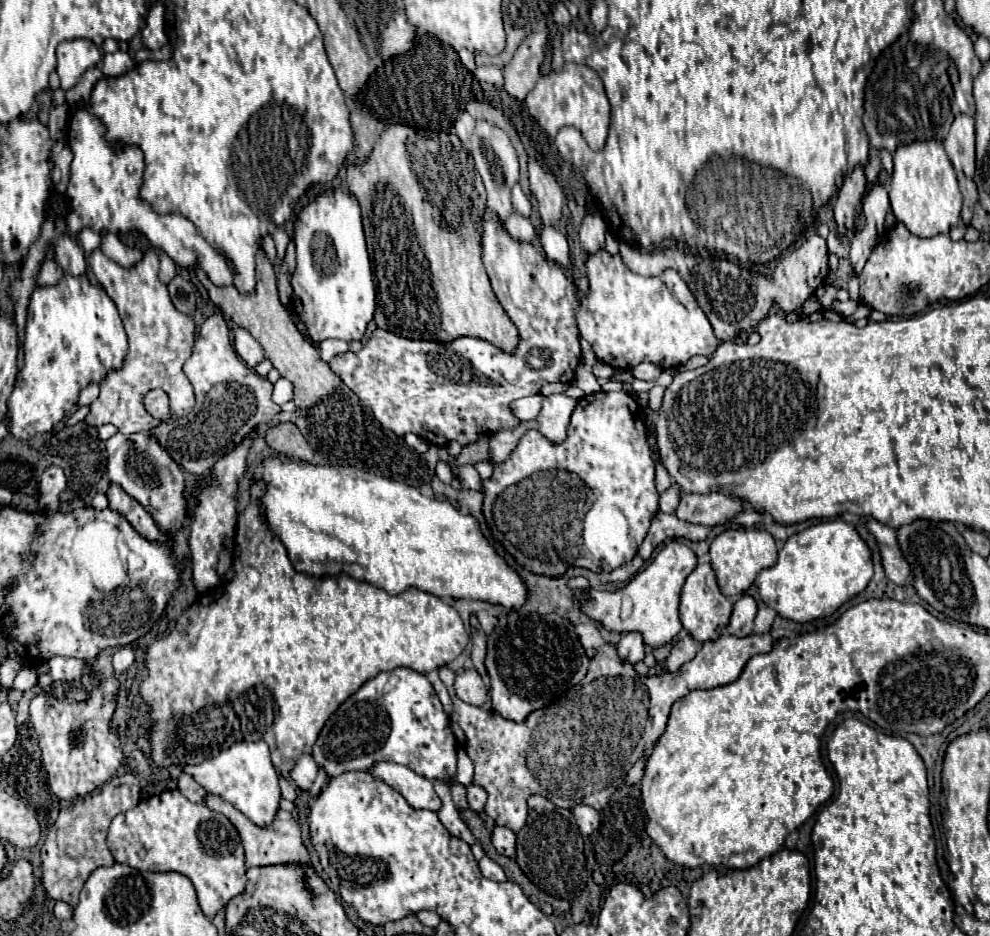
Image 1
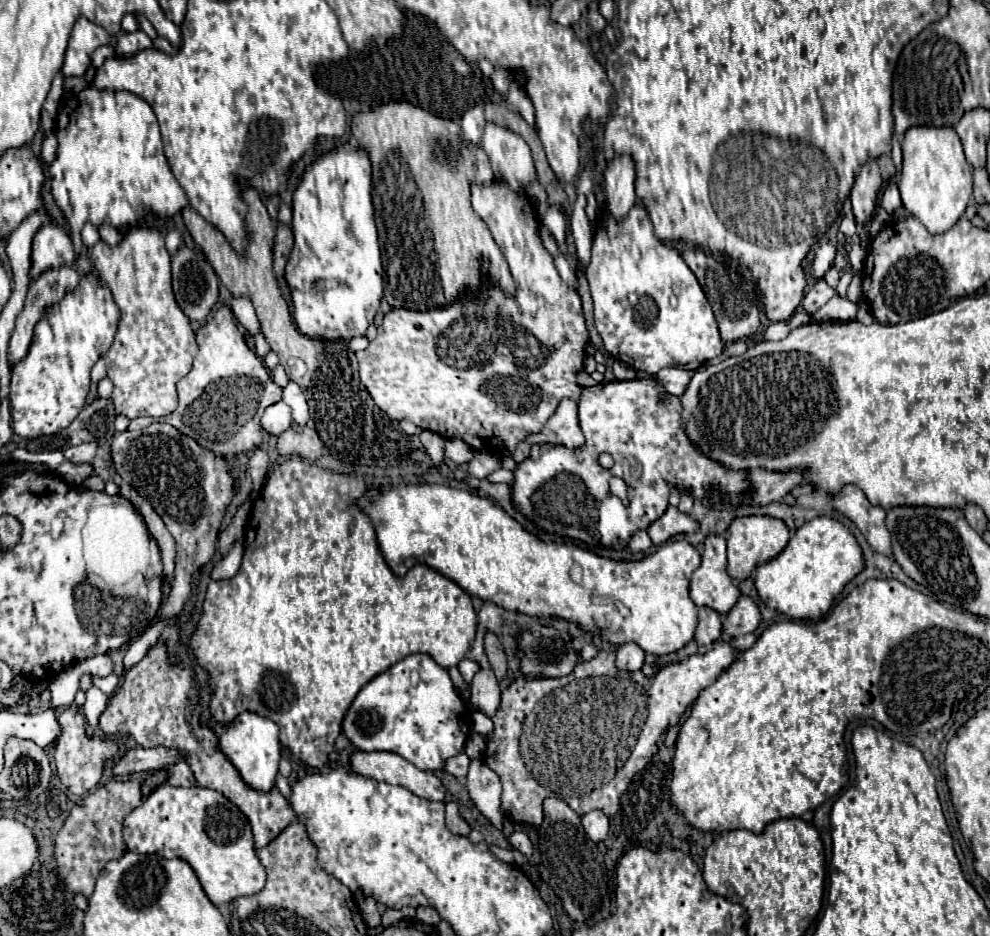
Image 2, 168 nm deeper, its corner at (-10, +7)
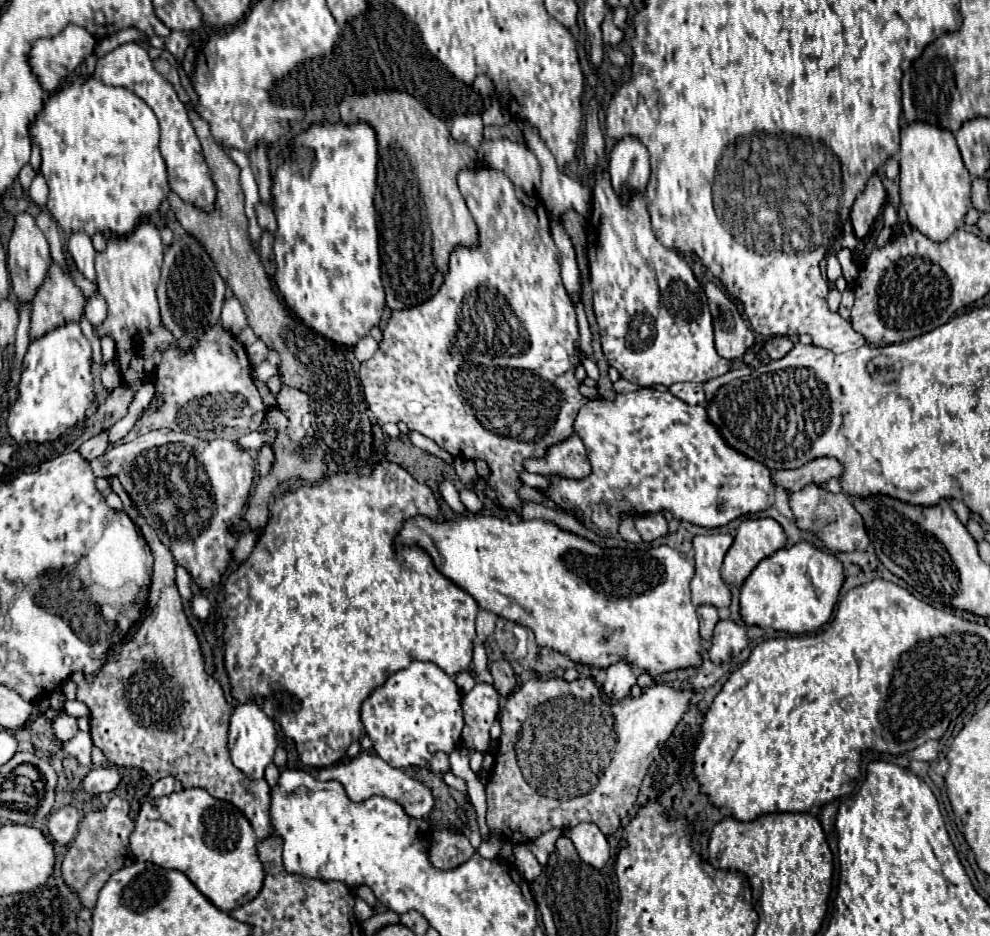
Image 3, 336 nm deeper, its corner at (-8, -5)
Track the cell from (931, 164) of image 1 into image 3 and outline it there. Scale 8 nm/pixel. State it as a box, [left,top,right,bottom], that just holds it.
[900,122,970,242]

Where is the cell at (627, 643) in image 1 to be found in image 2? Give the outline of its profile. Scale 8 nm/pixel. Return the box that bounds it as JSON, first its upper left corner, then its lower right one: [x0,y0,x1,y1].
[616,642,644,670]

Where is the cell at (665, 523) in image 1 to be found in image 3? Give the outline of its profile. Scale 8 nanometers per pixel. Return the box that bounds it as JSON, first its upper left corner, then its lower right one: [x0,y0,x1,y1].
[634,512,668,542]

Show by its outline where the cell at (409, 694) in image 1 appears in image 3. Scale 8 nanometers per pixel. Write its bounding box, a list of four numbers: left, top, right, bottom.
[362,662,462,768]

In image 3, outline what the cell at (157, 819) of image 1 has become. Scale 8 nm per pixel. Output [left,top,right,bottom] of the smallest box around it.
[130,788,264,912]

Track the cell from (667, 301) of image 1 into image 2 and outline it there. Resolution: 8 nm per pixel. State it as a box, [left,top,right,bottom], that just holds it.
[586,202,724,374]

